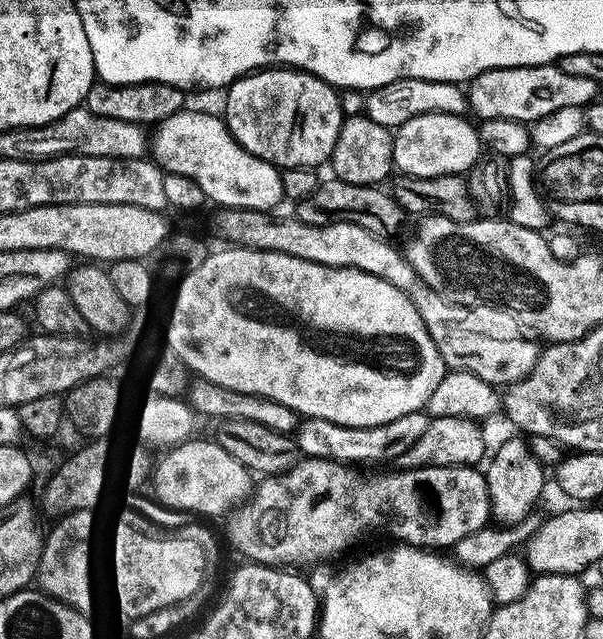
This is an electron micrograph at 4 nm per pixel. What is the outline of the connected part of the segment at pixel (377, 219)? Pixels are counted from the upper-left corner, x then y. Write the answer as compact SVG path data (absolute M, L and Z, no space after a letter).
M332 178L330 182L320 182L315 194L298 204L297 218L302 223L312 223L318 227L330 223L352 223L361 225L361 229L369 229L374 235L384 237L395 237L391 235L397 234L402 229L405 212L399 206L394 194L387 192L386 195L382 191L384 189L382 186L353 185L336 178Z

